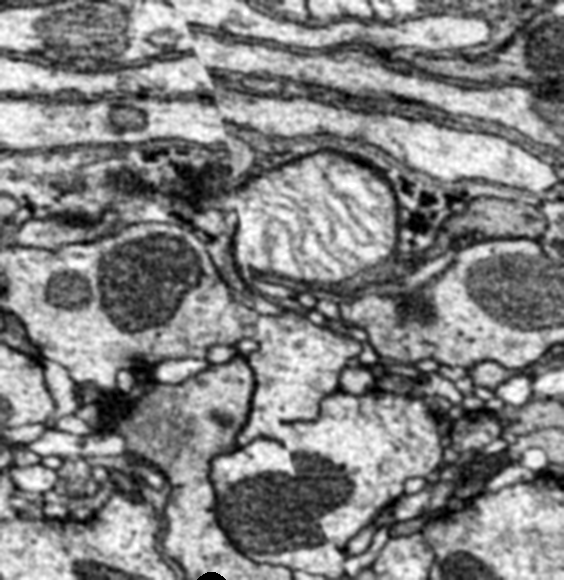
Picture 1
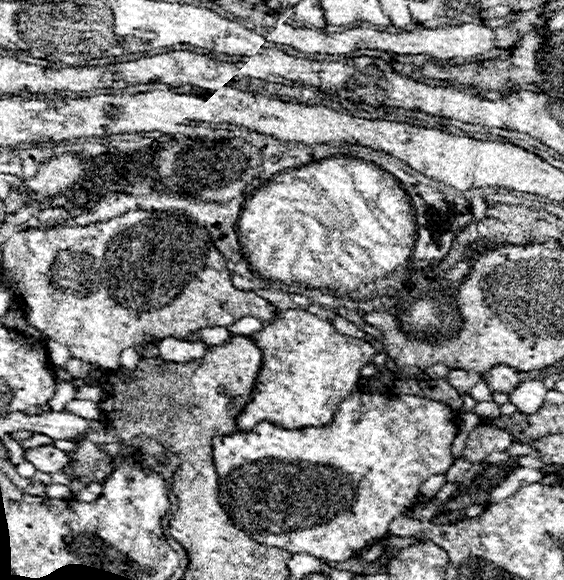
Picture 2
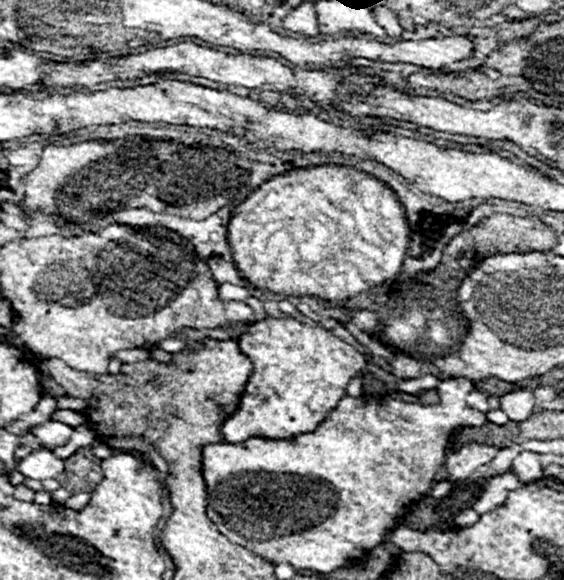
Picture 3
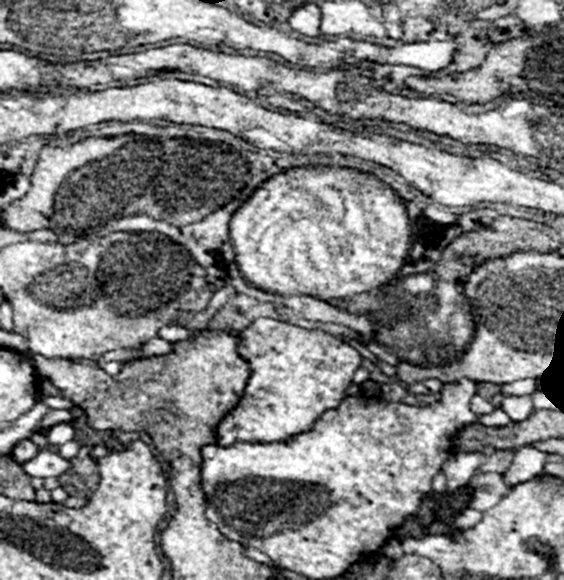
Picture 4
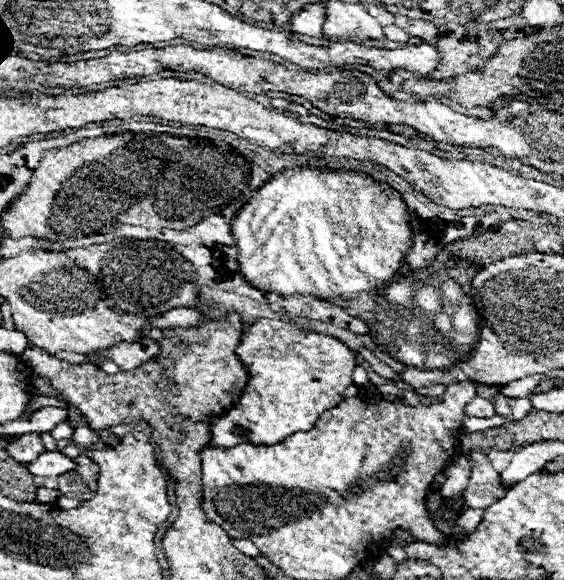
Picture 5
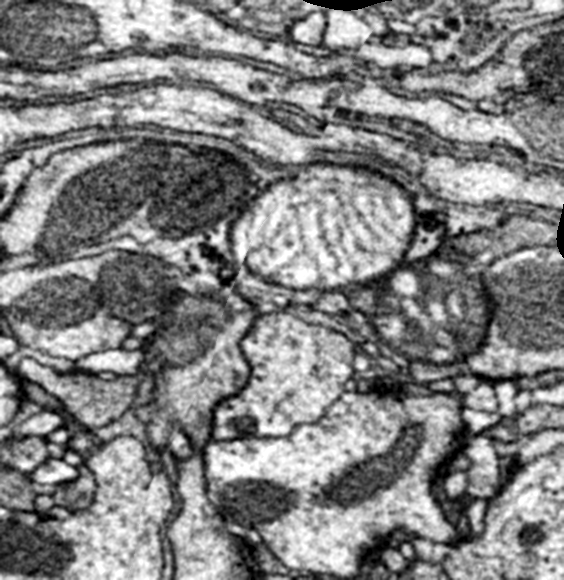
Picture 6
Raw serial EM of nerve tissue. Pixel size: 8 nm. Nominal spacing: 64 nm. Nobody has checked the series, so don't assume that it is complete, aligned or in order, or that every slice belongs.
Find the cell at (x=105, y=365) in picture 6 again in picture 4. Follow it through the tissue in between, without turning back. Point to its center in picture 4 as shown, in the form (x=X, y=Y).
(x=154, y=348)

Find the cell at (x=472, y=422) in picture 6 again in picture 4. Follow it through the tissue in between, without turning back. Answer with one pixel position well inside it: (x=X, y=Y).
(x=499, y=418)

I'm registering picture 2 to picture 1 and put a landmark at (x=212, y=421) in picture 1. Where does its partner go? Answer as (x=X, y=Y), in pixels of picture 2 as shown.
(x=218, y=402)

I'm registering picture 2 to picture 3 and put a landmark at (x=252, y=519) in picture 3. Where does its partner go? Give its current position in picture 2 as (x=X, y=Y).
(x=262, y=512)

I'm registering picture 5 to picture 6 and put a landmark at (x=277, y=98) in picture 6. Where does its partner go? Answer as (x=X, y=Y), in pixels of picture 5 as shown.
(x=281, y=90)

